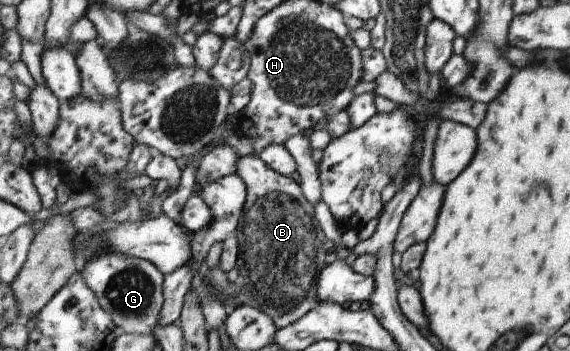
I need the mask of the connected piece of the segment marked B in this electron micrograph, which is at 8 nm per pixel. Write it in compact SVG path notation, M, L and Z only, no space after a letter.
M255 153L244 156L239 160L237 174L245 180L248 187L248 198L245 202L243 217L241 218L240 226L235 231L235 235L240 241L240 257L239 261L237 261L237 265L235 265L238 270L239 281L248 292L248 295L252 298L253 305L266 311L274 319L275 323L277 323L277 327L280 330L301 320L302 317L305 317L313 308L319 305L318 283L322 278L324 269L327 267L327 263L325 263L327 251L325 251L323 243L328 240L328 237L321 227L320 221L316 217L314 205L308 199L305 199L303 189L301 189L301 185L295 175L285 176L281 175L281 173L277 173L277 171L270 169L268 165L265 165L265 161Z

